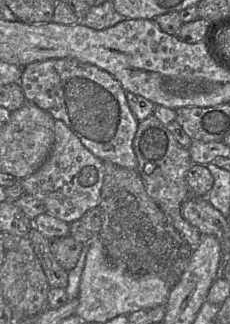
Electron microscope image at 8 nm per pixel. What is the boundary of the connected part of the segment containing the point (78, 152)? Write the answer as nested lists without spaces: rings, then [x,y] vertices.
[[[55,120],[54,144],[47,160],[35,173],[18,181],[25,194],[42,202],[47,214],[70,224],[80,220],[85,212],[99,205],[103,179],[103,161],[93,155],[64,122]]]

